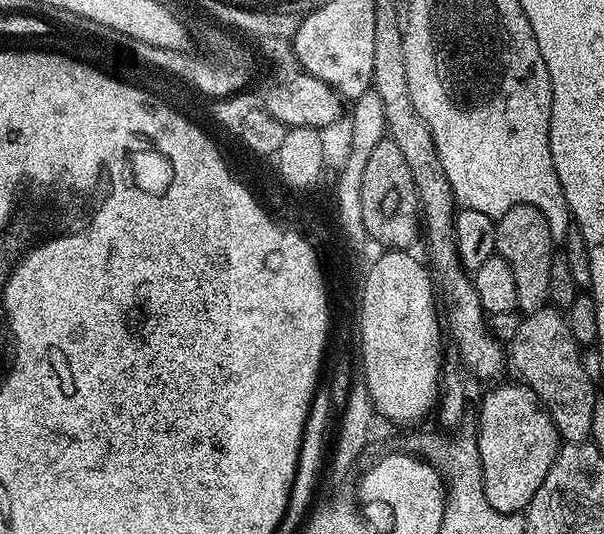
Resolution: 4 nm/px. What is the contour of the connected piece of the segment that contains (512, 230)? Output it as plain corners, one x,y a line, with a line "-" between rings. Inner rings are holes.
518,204
510,208
496,223
496,254
510,264
514,272
514,288
518,288
518,307
524,314
538,312
549,305
548,287
554,239
550,224
538,208

